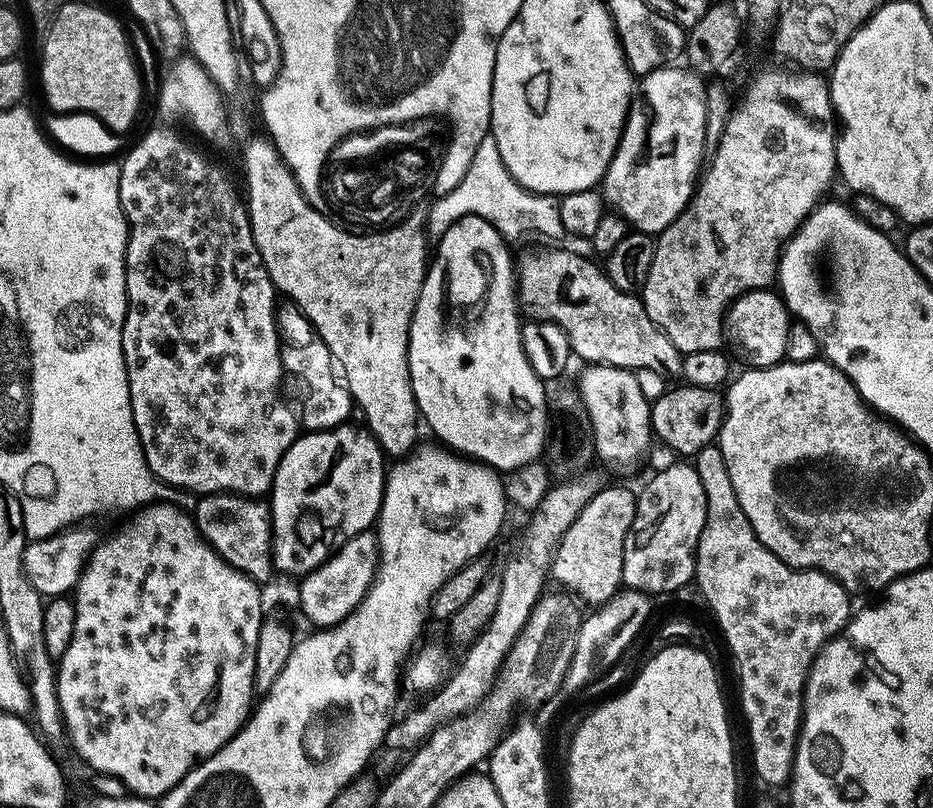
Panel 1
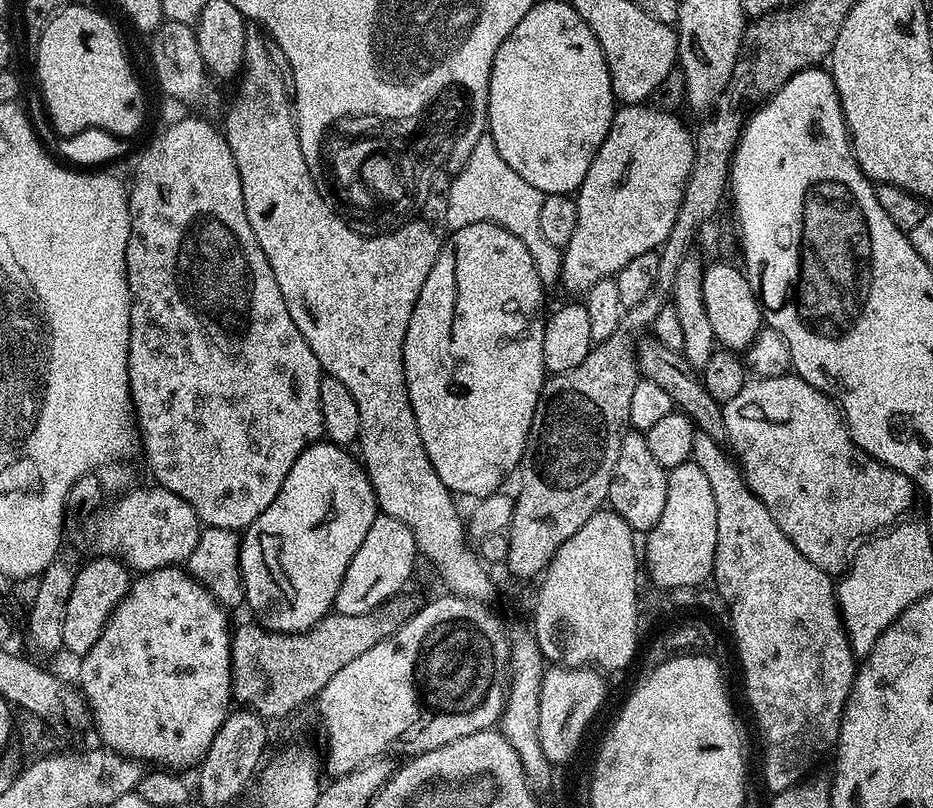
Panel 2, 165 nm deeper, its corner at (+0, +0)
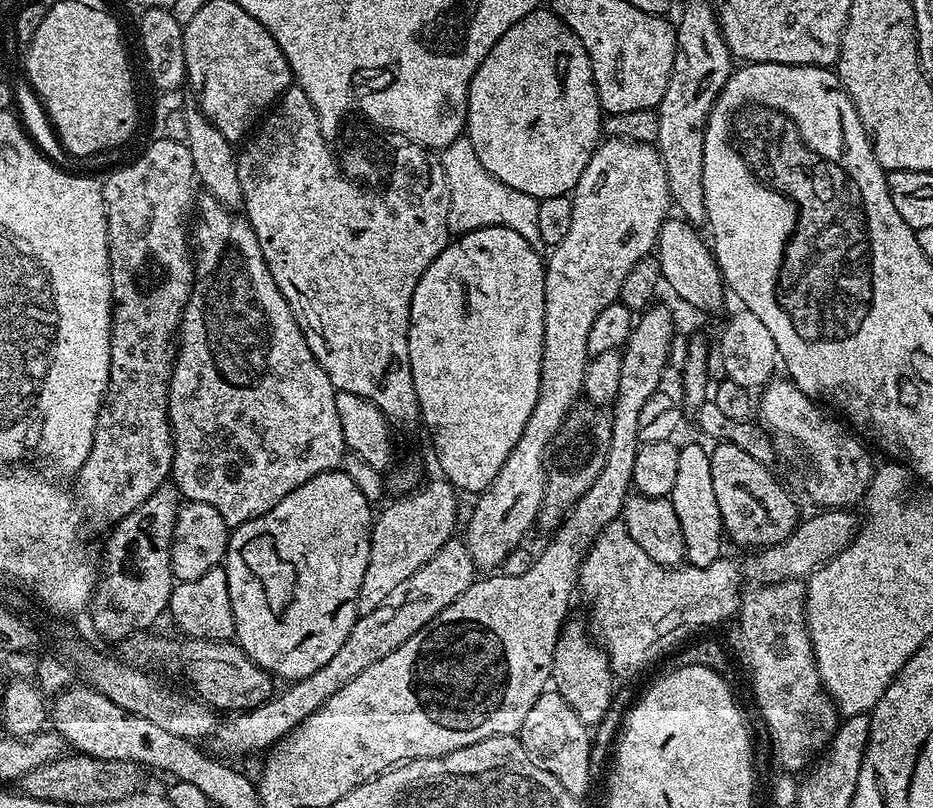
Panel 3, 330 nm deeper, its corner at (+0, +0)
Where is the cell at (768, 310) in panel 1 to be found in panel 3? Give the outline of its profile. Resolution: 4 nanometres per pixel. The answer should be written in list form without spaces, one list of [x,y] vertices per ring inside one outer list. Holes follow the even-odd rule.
[[[669,218],[660,227],[654,255],[662,266],[663,283],[672,287],[672,292],[678,299],[685,300],[690,307],[697,308],[700,312],[712,312],[723,306],[726,285],[709,241],[705,237],[703,240],[699,234],[701,233],[685,219]]]

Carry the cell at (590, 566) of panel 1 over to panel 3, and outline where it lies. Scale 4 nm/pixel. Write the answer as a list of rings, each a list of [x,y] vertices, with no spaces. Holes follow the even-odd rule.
[[[575,618],[569,619],[560,629],[560,637],[552,659],[551,683],[563,700],[589,726],[600,724],[612,708],[612,680],[614,673],[604,649],[590,635],[589,629]]]

